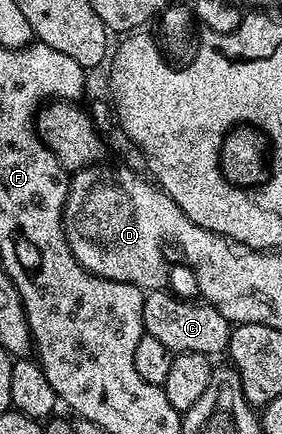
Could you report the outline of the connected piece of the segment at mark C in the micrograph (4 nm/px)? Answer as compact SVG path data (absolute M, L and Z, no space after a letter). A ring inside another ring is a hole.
M165 288L145 294L143 324L144 333L155 336L155 340L162 342L163 348L173 351L174 354L199 352L216 356L224 355L229 348L231 324L223 315L204 300L177 298Z

